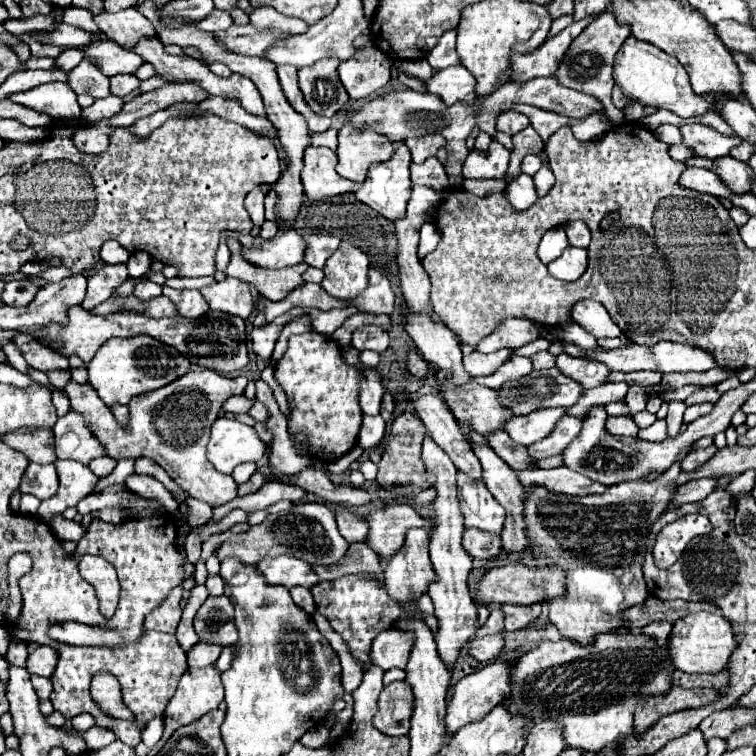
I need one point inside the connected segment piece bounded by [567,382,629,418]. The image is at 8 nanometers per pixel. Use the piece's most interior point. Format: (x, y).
(607, 393)

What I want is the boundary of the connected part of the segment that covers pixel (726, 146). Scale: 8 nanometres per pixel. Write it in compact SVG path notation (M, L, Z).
M685 124L681 128L681 134L683 134L683 144L687 144L687 148L695 148L695 156L711 160L727 156L733 146L743 142L739 136L727 138L703 124Z

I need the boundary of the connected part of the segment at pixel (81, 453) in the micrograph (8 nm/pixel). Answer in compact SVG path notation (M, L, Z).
M67 412L53 426L57 458L71 458L81 464L89 464L93 458L105 456L99 440L87 430L85 420L77 412Z

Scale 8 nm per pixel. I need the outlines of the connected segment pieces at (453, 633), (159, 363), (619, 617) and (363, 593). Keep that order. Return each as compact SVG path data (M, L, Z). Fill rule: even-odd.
M429 436L423 442L423 462L425 462L427 470L437 476L437 484L433 486L437 490L437 498L433 502L433 506L435 506L435 532L431 536L429 552L431 552L431 562L433 562L433 568L437 572L439 580L429 586L429 596L433 600L435 618L439 622L439 630L435 634L437 652L451 672L461 648L475 634L477 604L471 600L469 590L467 590L467 576L473 568L471 566L473 560L461 546L461 536L463 536L465 528L463 528L463 514L461 514L459 500L457 500L457 482L455 482L457 468L455 468L455 464Z
M139 334L133 338L111 338L89 362L89 384L97 390L99 398L107 406L115 402L129 404L133 396L167 386L179 376L187 374L189 368L191 362L183 354L147 334Z
M675 461L667 472L662 473L653 482L647 480L621 482L609 486L599 496L591 494L583 498L551 494L545 488L531 488L525 502L525 522L533 556L545 556L551 564L557 564L567 572L565 598L555 598L547 602L549 620L557 626L563 638L575 640L577 644L591 644L591 640L597 634L629 628L629 622L623 618L623 612L635 604L641 604L649 596L641 572L649 528L669 508L669 500L677 490L677 486L673 484L677 474L679 474L679 462Z
M343 576L335 582L319 582L311 588L311 594L315 598L317 612L323 614L329 620L331 628L341 634L353 658L363 660L363 666L371 668L373 664L369 658L369 650L375 636L383 630L391 630L395 626L395 620L403 616L401 606L389 598L385 586L379 586L375 580L361 576Z

